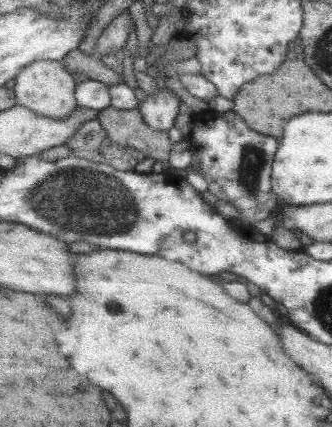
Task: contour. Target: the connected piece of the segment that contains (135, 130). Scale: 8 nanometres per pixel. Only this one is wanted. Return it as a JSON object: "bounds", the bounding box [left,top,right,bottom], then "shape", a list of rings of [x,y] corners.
{"bounds":[96,104,172,163],"shape":[[[109,104],[98,111],[96,119],[113,143],[139,150],[160,163],[169,159],[172,142],[167,131],[154,130],[144,124],[137,108],[117,109]]]}

